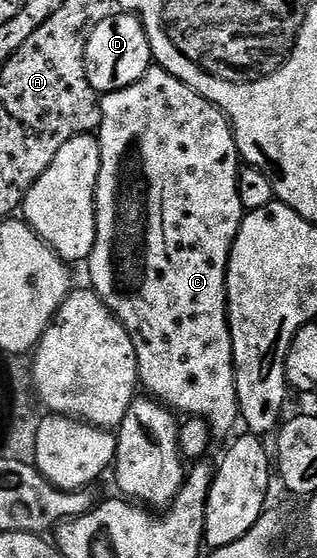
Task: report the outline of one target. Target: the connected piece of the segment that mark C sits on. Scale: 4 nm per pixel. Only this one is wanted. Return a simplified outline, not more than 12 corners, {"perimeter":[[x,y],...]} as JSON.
{"perimeter":[[161,67],[101,102],[89,284],[149,396],[240,421],[226,114]]}

